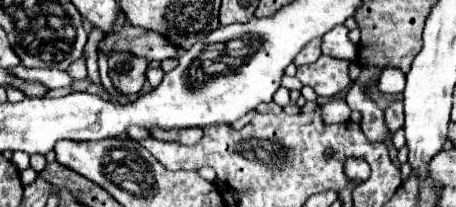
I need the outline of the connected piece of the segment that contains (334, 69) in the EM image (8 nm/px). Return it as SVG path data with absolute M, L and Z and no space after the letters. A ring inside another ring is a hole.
M321 55L313 65L297 67L297 79L303 85L313 87L321 97L335 97L351 85L349 65L351 63L347 59Z

